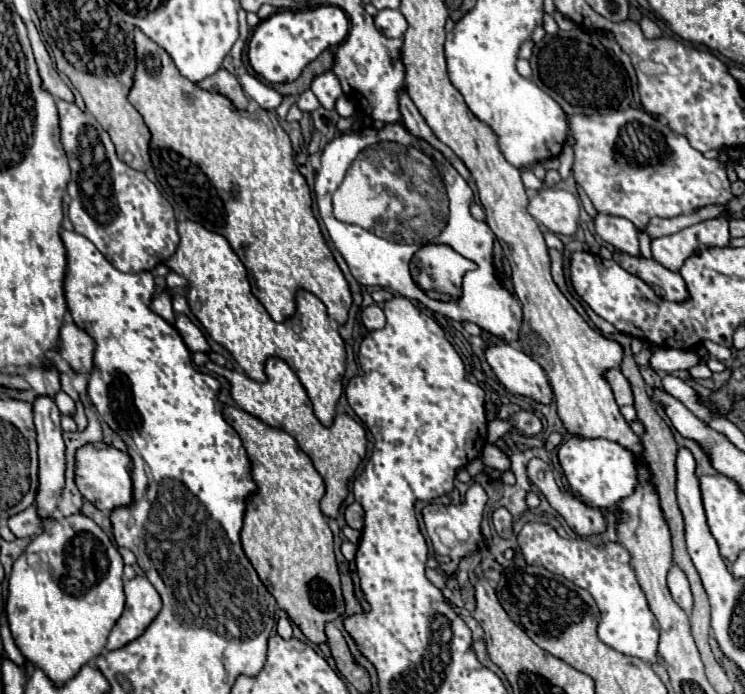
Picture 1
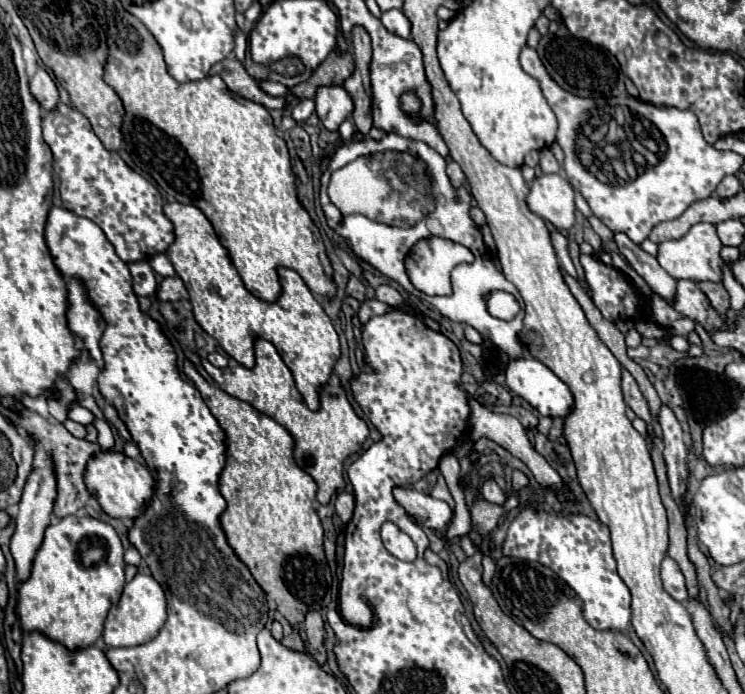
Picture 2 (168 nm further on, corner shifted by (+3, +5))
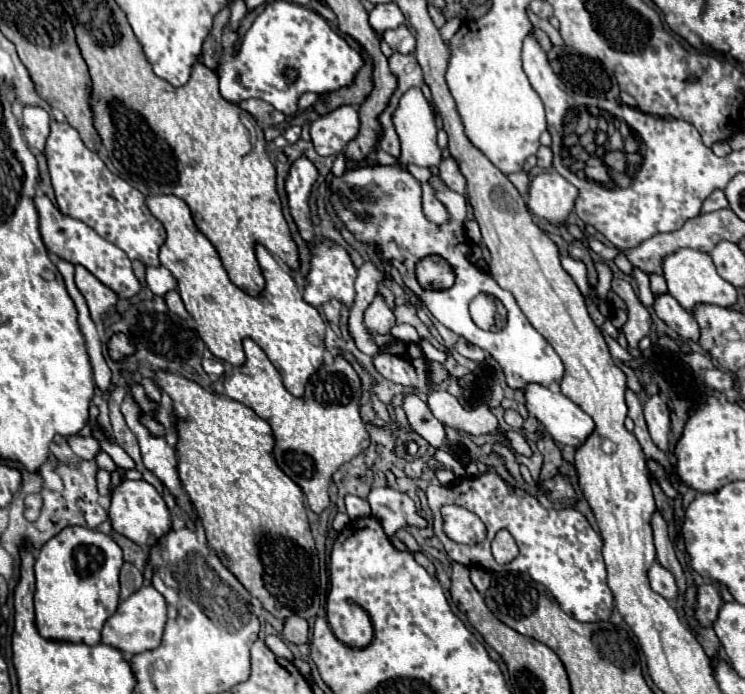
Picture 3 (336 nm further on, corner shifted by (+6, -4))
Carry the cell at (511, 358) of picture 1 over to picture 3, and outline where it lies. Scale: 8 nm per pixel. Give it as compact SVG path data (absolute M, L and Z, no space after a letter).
M530 382L530 386L526 386L526 390L522 390L522 392L524 392L524 402L526 402L528 412L532 416L536 416L536 420L550 432L550 436L556 442L562 442L568 446L580 446L594 430L592 418L580 406L576 406L570 398L566 398L562 392L558 392L556 388Z

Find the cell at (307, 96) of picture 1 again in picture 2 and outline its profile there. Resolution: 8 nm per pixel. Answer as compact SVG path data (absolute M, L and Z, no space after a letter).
M303 99L291 113L291 117L297 121L297 123L303 123L311 113L315 111L315 103L311 99Z

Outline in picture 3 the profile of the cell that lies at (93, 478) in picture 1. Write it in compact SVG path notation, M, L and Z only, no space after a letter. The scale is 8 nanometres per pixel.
M122 478L116 486L112 486L110 488L108 518L112 522L112 528L118 534L122 534L122 536L138 542L140 546L152 546L172 526L170 512L168 512L166 504L164 504L164 498L146 480L128 480L128 478Z

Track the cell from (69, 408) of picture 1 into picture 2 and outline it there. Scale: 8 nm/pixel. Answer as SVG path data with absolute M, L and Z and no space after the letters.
M75 405L75 407L69 411L69 417L71 417L73 421L81 423L81 425L91 425L91 423L95 421L95 415L93 415L89 409L81 407L81 405Z

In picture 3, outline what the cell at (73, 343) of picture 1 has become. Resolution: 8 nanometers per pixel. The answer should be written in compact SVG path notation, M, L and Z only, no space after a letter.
M76 266L76 286L86 298L94 322L102 324L102 320L110 312L110 306L116 306L118 296L104 284L100 284L100 280L96 280L84 266Z

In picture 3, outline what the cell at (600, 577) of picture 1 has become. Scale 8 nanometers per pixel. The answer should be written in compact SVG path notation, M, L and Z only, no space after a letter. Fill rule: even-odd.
M486 472L480 478L464 478L452 484L452 486L428 486L426 488L428 504L434 512L434 534L444 544L448 556L464 566L480 566L488 572L500 570L500 564L494 560L490 552L490 542L494 540L494 534L500 528L506 528L516 544L518 544L518 556L502 566L502 570L518 570L528 572L536 582L544 584L554 598L558 600L560 608L576 618L578 622L606 622L612 616L612 592L606 584L606 566L602 558L602 536L592 530L588 520L574 508L562 508L562 510L546 510L540 506L538 498L526 494L524 490L510 488L500 476ZM452 504L462 506L470 512L474 512L484 524L486 524L486 540L478 542L478 546L462 546L458 542L450 542L442 530L442 512L440 508Z

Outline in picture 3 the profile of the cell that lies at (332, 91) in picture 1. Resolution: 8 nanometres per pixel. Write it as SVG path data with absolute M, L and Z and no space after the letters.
M338 106L338 110L312 122L310 136L320 156L336 156L352 138L356 138L358 128L358 110L354 106Z

